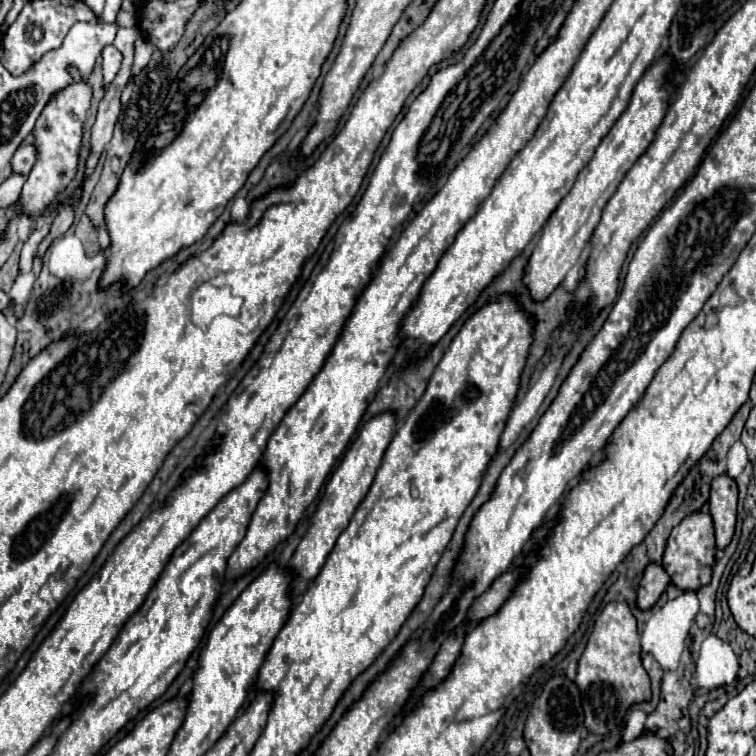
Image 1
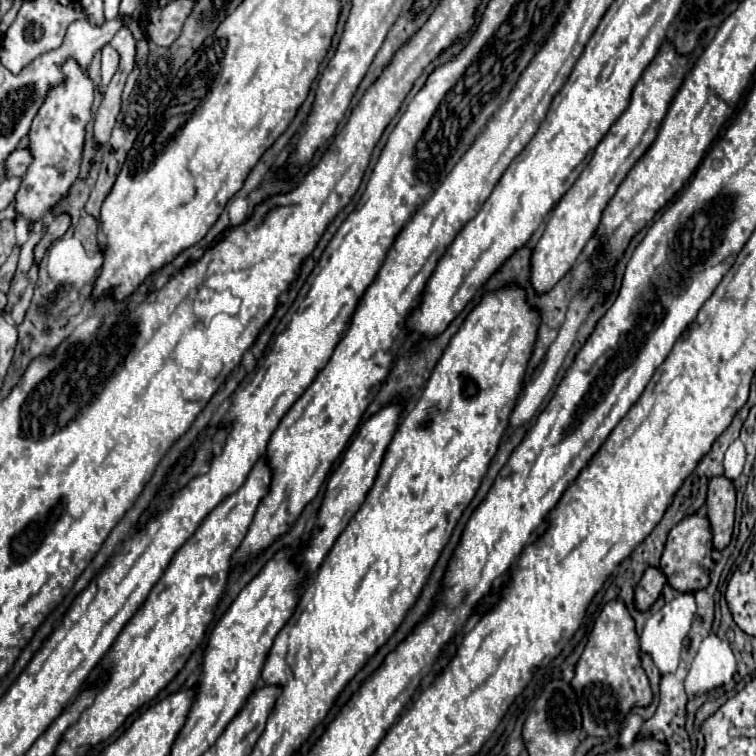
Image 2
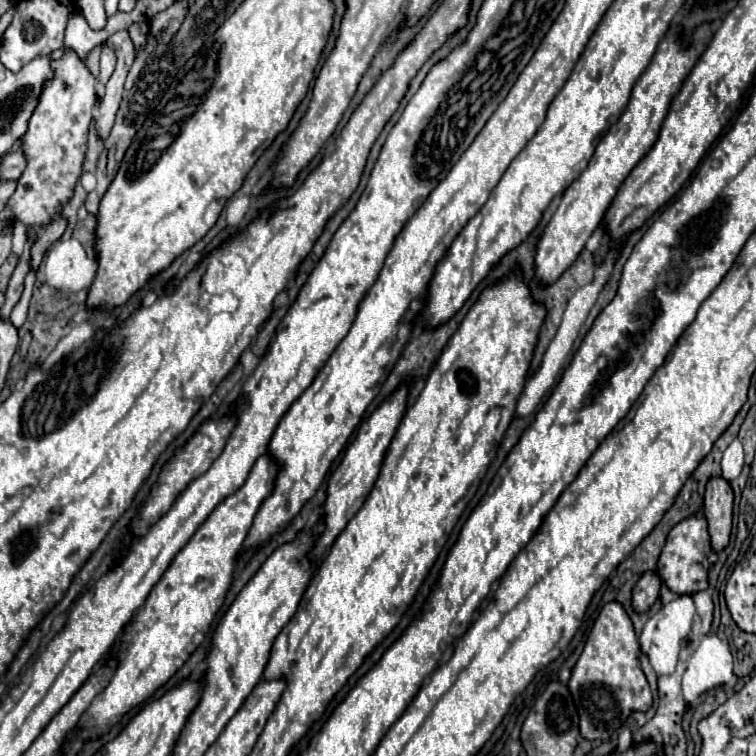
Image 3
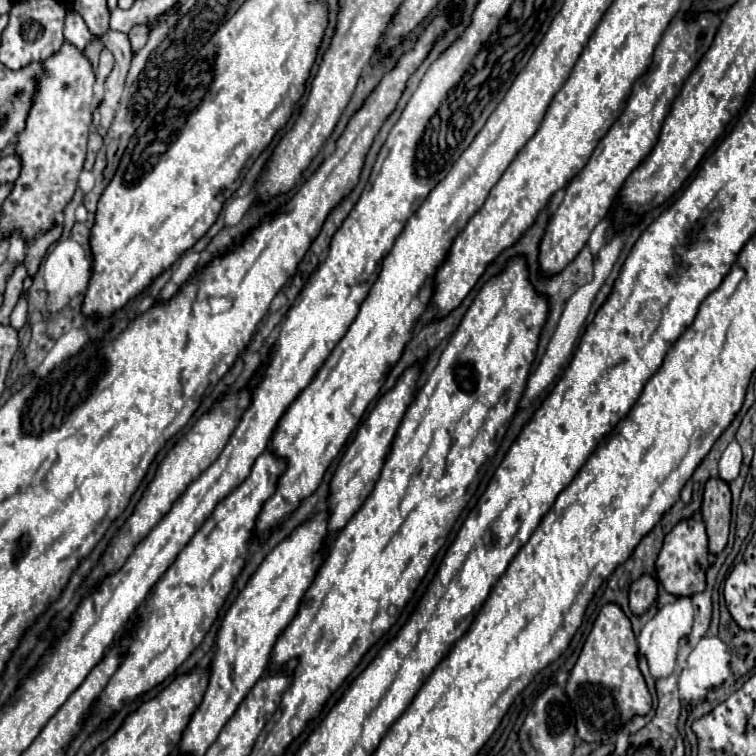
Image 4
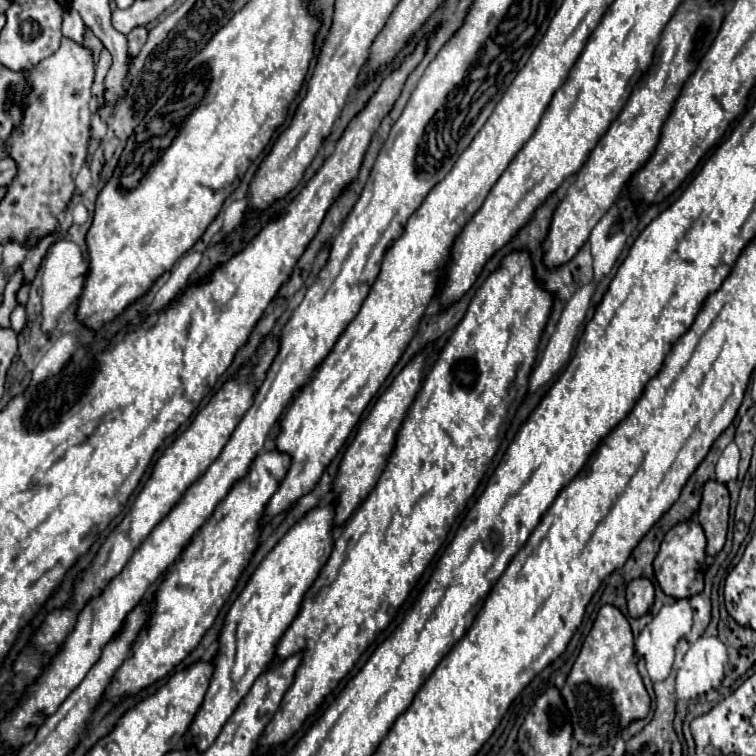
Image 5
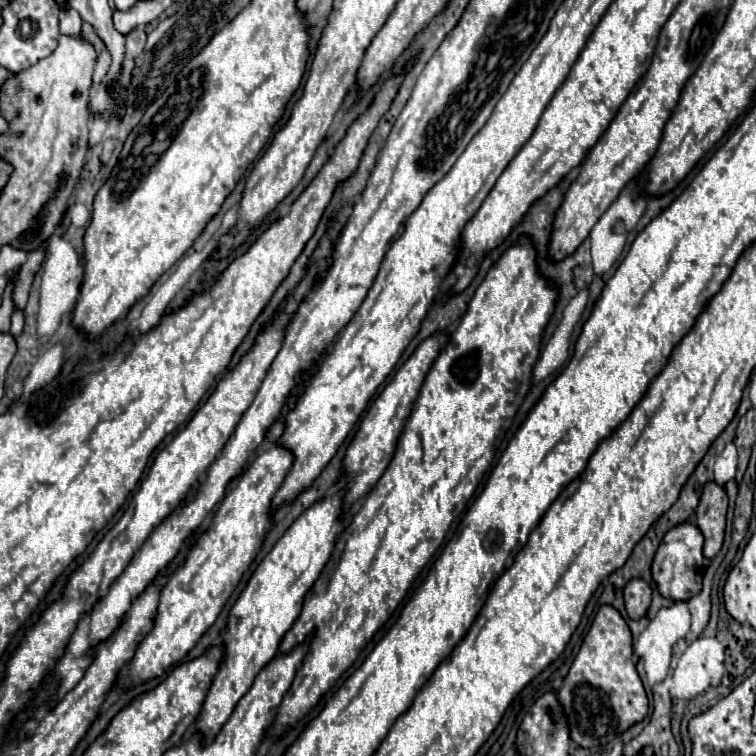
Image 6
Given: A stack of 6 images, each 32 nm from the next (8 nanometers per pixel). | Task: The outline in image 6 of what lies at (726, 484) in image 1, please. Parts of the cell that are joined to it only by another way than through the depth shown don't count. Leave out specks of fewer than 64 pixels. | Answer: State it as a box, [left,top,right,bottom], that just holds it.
[696,482,728,558]

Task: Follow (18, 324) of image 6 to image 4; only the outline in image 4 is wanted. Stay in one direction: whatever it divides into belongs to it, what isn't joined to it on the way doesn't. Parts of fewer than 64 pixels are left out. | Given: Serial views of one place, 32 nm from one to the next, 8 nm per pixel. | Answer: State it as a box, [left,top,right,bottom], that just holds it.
[10,276,33,331]

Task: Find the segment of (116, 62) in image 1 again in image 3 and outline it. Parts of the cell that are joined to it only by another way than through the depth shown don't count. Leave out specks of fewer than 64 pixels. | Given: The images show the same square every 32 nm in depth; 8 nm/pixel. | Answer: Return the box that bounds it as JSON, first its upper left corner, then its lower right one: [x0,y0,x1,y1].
[98,46,116,92]

